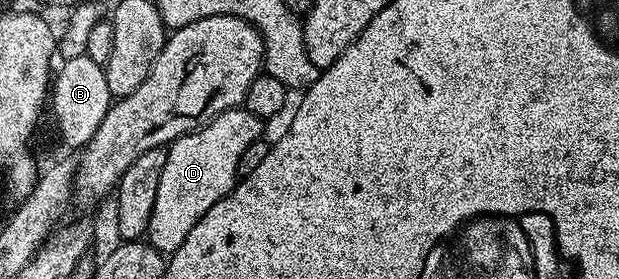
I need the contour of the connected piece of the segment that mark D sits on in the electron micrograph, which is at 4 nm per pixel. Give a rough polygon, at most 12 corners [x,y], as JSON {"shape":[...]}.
{"shape":[[231,108],[167,145],[146,233],[171,254],[238,182],[262,121]]}

